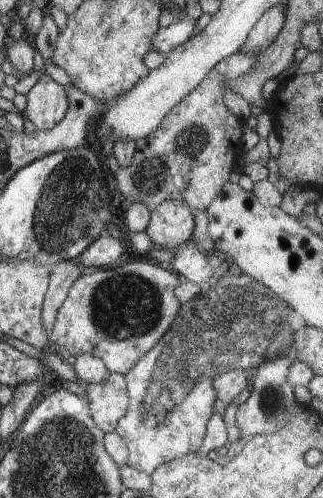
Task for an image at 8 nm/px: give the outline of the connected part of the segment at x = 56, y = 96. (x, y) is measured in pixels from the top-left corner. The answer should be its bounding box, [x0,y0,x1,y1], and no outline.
[21,70,69,130]

